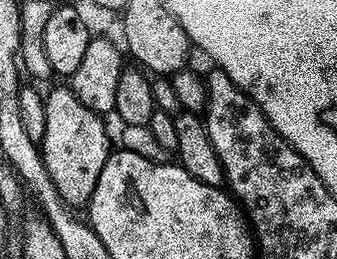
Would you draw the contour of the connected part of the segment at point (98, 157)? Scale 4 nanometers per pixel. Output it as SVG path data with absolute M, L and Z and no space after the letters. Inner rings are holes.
M68 87L52 89L46 93L44 111L46 135L40 140L39 147L46 163L46 171L50 171L50 179L54 179L54 187L58 187L58 195L65 204L69 207L87 206L110 152L105 118L92 107L80 102Z

